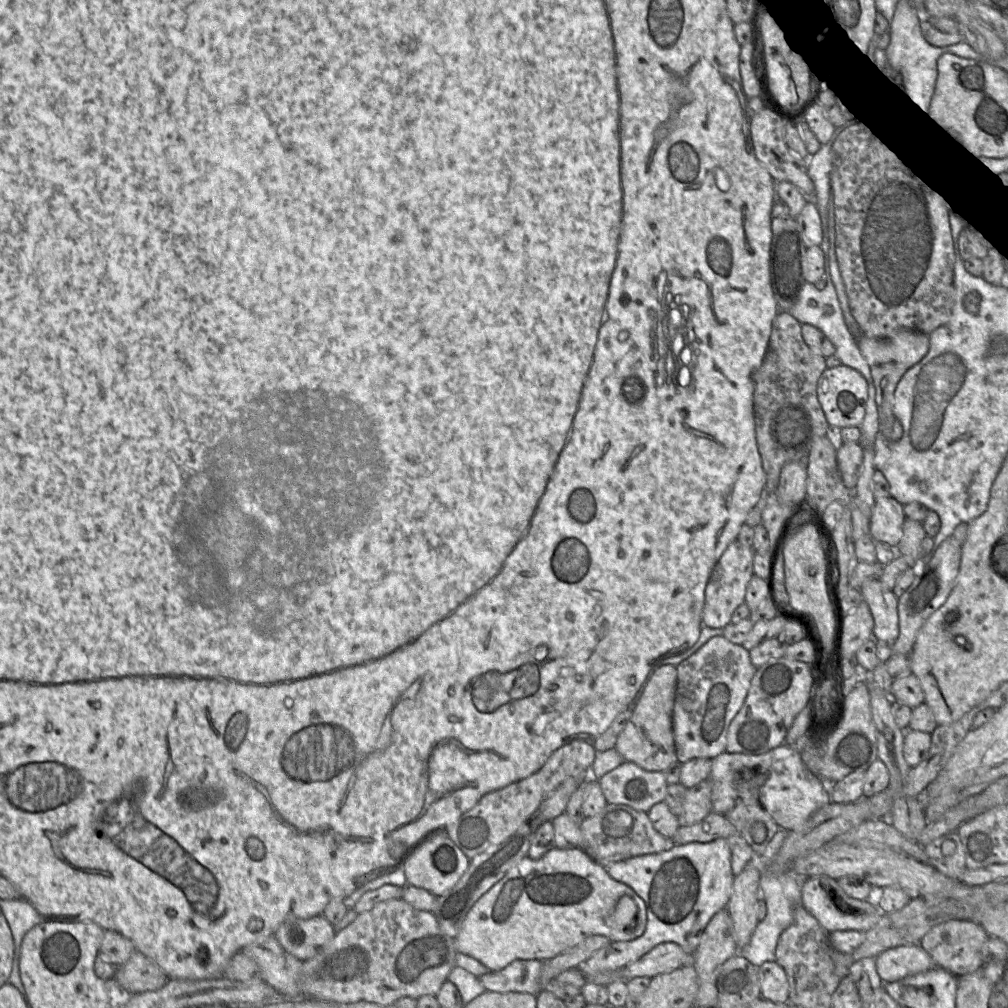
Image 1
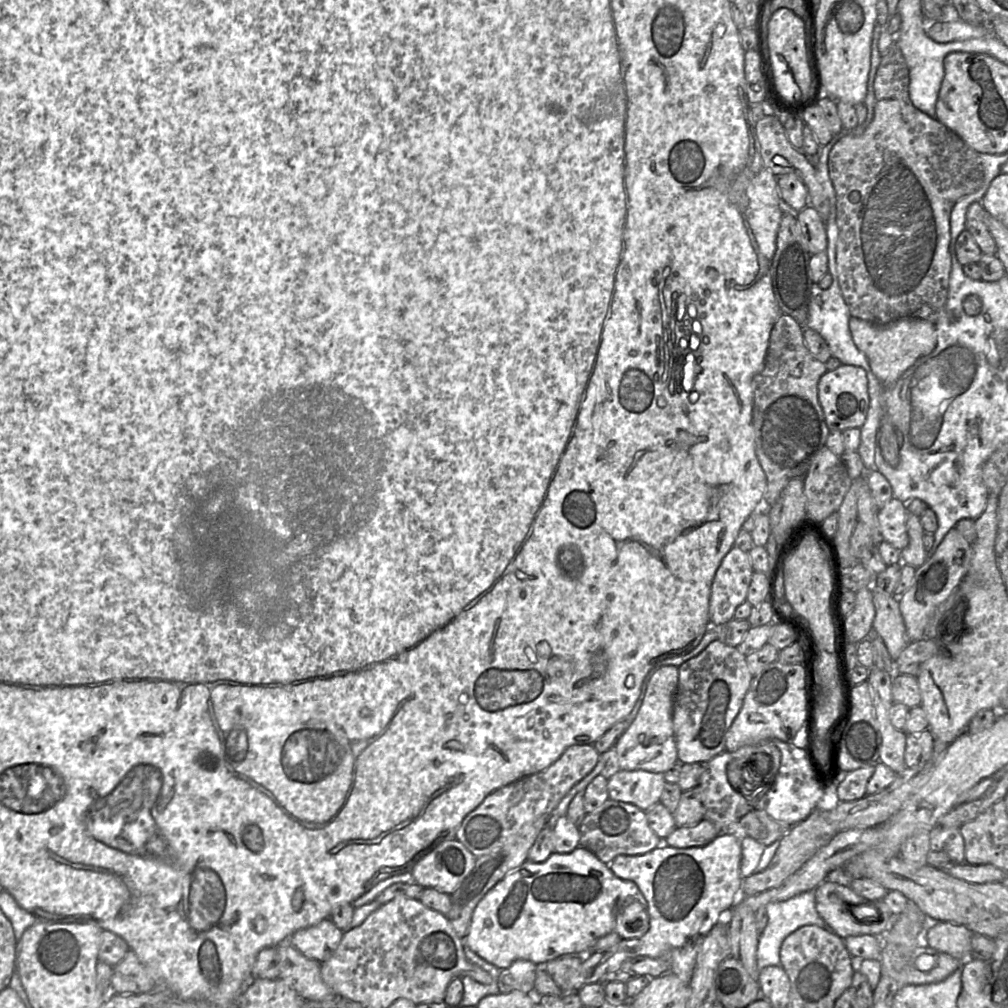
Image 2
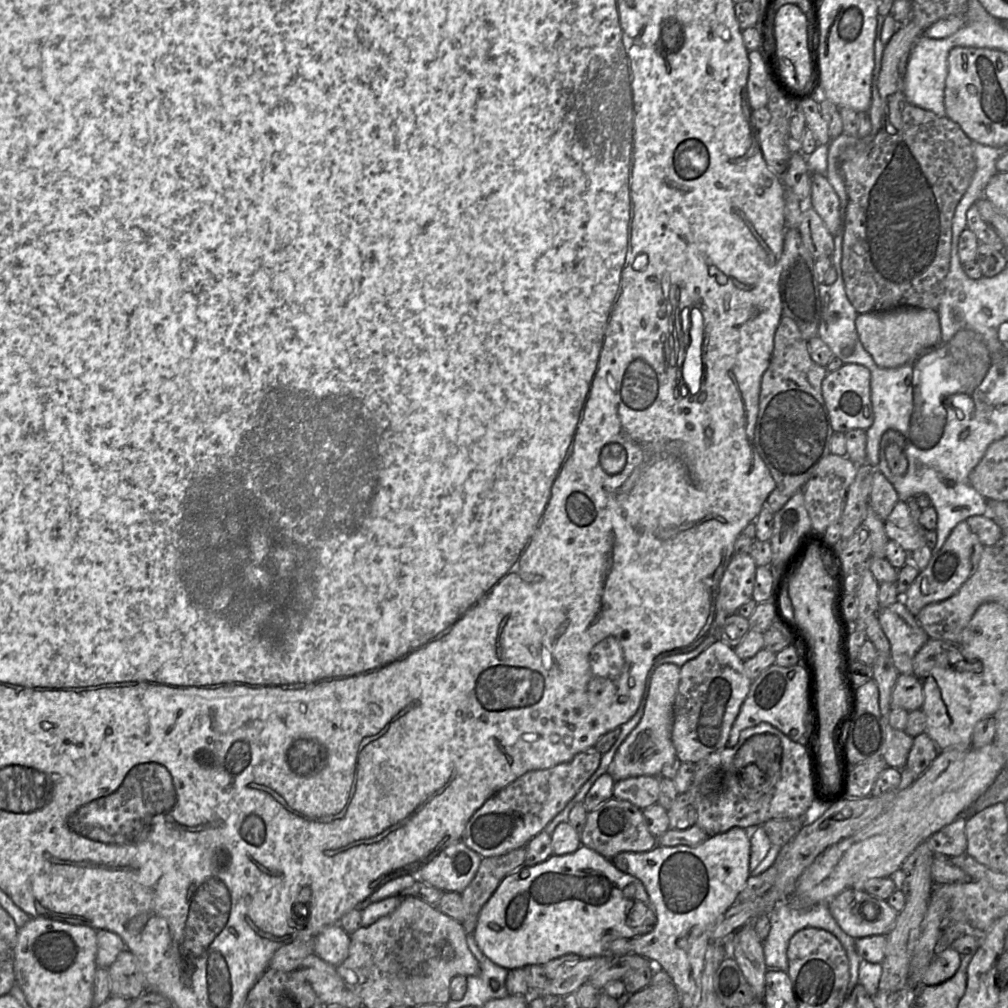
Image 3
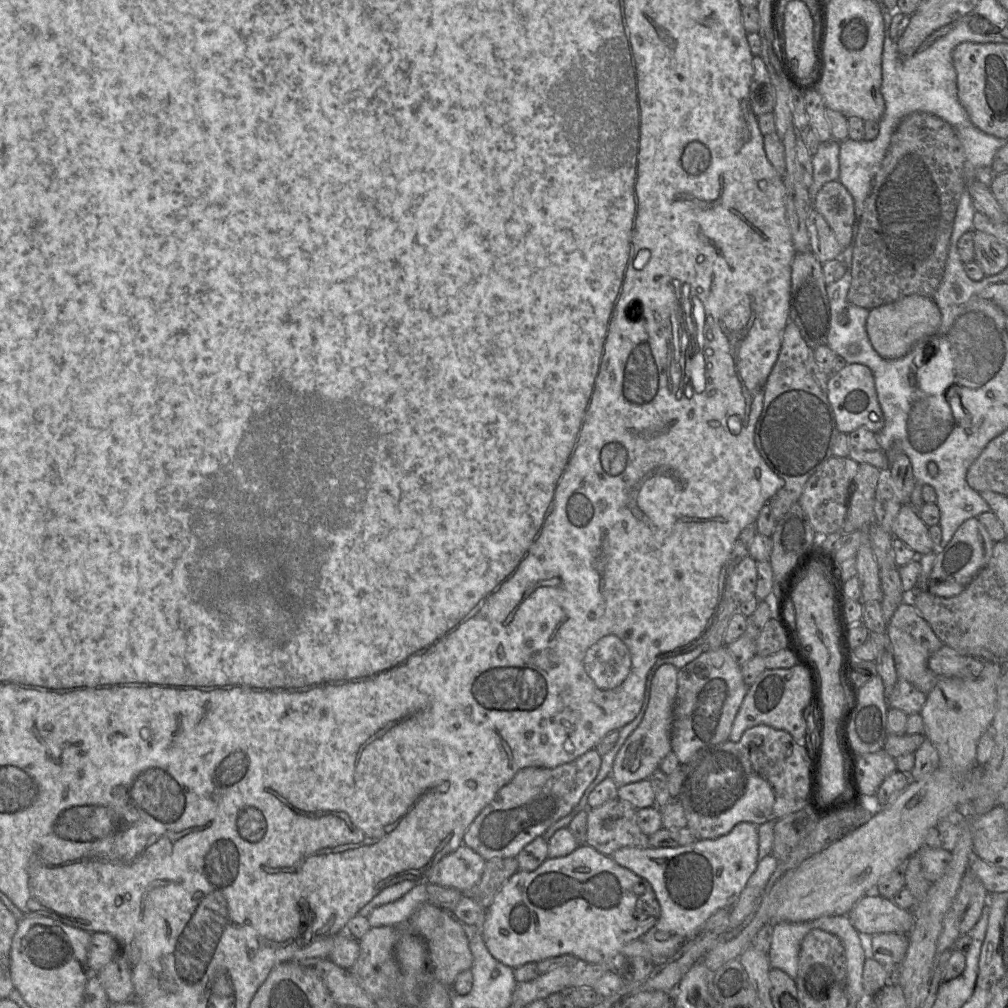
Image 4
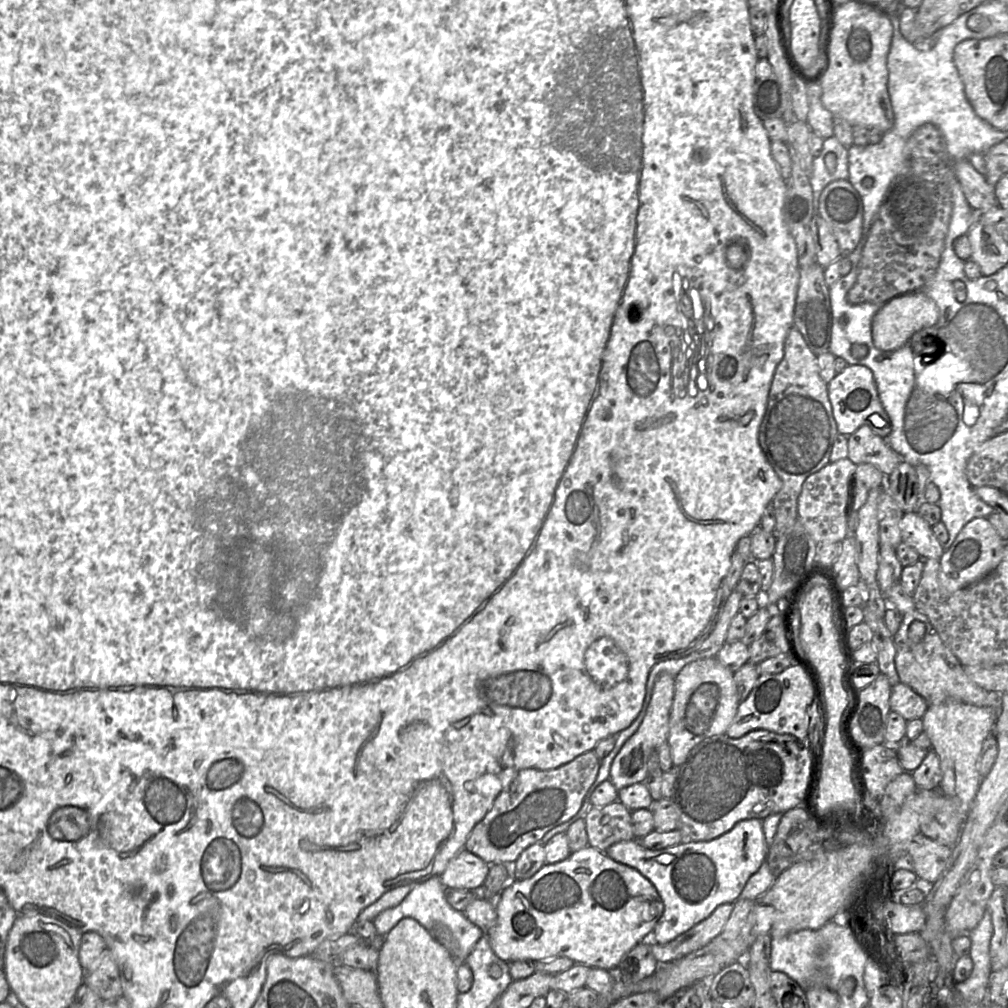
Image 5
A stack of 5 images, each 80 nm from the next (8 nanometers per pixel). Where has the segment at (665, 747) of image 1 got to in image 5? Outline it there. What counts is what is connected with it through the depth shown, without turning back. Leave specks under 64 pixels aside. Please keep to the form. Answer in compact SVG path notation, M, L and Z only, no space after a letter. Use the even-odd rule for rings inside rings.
M666 672L659 674L653 688L646 714L637 731L625 742L614 758L609 780L619 791L635 783L644 783L648 773L648 760L652 752L668 742L670 712L675 692L675 677Z

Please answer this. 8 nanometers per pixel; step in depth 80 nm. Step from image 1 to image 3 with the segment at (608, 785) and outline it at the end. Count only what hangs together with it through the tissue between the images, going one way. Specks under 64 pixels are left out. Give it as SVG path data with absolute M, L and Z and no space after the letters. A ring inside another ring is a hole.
M638 776L616 781L613 798L629 801L644 810L657 803L659 792L660 787L656 776Z

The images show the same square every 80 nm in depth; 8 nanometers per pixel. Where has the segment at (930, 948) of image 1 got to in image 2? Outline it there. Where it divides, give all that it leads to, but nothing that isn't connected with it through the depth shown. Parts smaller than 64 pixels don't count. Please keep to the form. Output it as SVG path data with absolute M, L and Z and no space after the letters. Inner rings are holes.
M932 922L925 931L925 940L930 948L947 953L961 964L971 961L971 940L974 932L965 926L951 922Z

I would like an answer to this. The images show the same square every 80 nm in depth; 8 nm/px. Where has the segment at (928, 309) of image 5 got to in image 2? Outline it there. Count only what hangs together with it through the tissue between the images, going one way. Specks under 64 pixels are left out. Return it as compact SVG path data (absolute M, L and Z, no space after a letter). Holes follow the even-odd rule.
M852 317L849 328L856 347L864 353L870 368L884 386L894 384L919 358L930 354L937 344L935 324L918 318L905 318L886 326L876 326Z

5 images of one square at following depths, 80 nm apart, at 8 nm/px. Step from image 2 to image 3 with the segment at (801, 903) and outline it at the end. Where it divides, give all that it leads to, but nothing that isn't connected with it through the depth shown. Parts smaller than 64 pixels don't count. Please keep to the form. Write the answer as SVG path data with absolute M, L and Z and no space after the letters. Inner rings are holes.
M786 901L779 904L769 912L771 929L767 938L762 942L765 963L768 969L780 969L788 971L787 948L792 936L804 928L819 928L824 929L835 935L844 947L849 959L850 979L847 989L847 997L850 995L853 988L859 983L859 965L862 958L856 951L855 940L853 937L845 933L838 925L832 914L830 913L827 903L817 903L808 907L800 907L792 901Z

